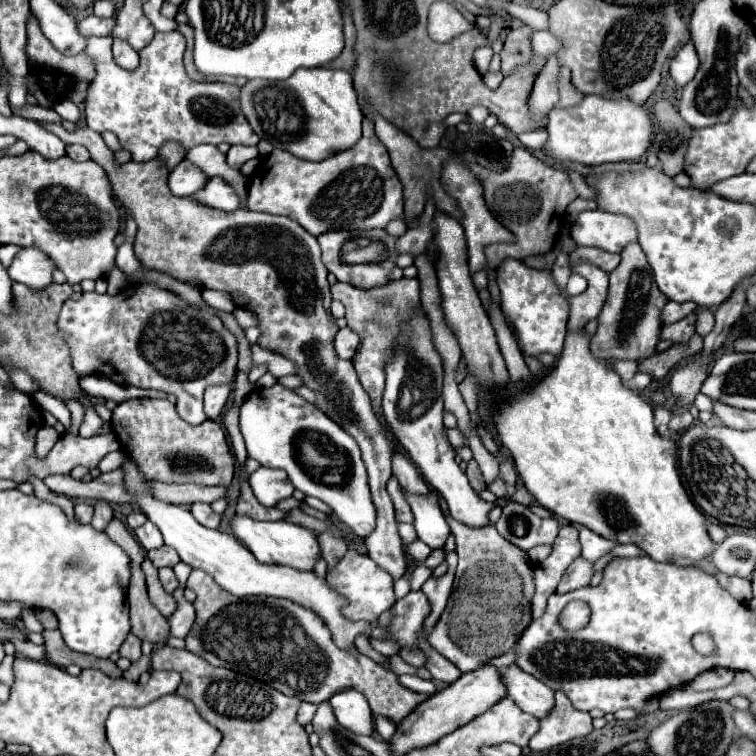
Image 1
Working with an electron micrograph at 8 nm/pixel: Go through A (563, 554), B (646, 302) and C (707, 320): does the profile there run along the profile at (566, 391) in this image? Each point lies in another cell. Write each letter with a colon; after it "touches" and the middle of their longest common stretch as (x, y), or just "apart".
A: touches (570, 523)
B: touches (594, 355)
C: apart

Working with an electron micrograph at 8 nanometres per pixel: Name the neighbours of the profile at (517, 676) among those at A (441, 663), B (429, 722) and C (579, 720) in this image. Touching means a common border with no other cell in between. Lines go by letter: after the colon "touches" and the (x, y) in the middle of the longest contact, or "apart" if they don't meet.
A: apart
B: touches (504, 682)
C: touches (552, 709)

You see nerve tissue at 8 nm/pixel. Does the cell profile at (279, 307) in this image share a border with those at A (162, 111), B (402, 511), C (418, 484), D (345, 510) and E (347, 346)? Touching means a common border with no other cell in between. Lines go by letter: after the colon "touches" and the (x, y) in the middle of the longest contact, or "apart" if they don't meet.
A: touches (144, 161)
B: touches (391, 500)
C: touches (391, 463)
D: touches (361, 459)
E: touches (335, 350)

